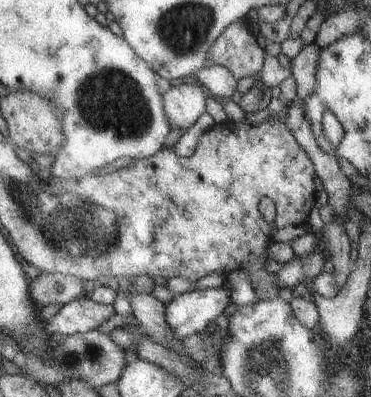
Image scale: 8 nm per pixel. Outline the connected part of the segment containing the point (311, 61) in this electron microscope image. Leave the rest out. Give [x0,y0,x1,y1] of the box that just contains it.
[292,42,322,98]

